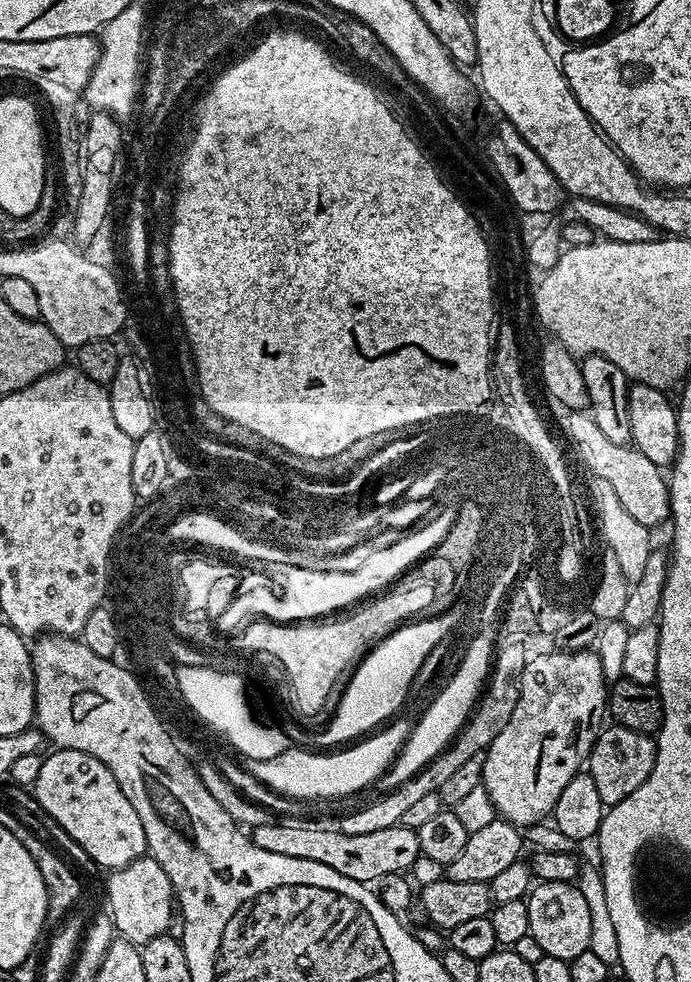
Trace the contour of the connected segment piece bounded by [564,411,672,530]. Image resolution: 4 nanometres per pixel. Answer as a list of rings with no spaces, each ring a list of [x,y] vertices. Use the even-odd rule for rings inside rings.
[[[569,411],[564,420],[564,432],[576,451],[576,456],[593,472],[595,479],[601,479],[611,485],[615,491],[622,509],[630,514],[636,522],[645,528],[656,530],[660,523],[667,521],[672,515],[668,482],[665,473],[646,454],[642,454],[631,443],[619,444],[610,442],[610,438],[602,435],[602,430],[594,422],[594,418],[587,412]]]

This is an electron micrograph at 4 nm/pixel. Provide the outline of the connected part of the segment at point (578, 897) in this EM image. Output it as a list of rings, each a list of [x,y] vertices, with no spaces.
[[[550,882],[537,883],[528,892],[526,899],[530,910],[530,930],[528,934],[542,946],[545,956],[573,960],[578,954],[589,951],[590,909],[575,883]]]

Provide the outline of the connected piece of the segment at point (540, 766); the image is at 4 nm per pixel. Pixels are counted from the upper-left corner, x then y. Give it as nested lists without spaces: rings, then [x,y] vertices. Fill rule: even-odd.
[[[554,650],[552,654],[533,655],[522,674],[522,690],[510,722],[502,726],[502,734],[494,738],[484,757],[482,785],[501,820],[517,826],[539,824],[551,817],[562,790],[589,763],[596,737],[608,712],[609,681],[602,674],[600,656],[594,650]]]

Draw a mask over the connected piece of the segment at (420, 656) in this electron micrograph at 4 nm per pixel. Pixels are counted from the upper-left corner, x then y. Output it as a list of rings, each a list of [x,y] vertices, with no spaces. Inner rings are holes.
[[[444,618],[421,628],[416,622],[409,622],[381,640],[351,673],[351,680],[343,692],[336,712],[328,726],[312,738],[313,747],[332,748],[363,737],[367,732],[377,729],[391,719],[404,704],[406,694],[419,677],[422,662],[434,646],[443,642],[444,631],[448,632],[450,623]]]

